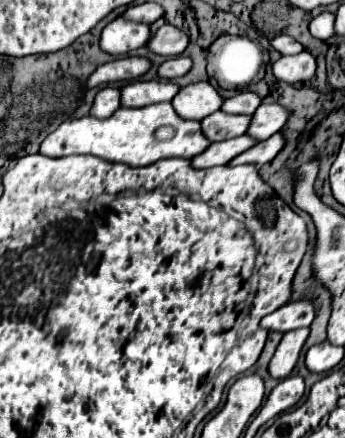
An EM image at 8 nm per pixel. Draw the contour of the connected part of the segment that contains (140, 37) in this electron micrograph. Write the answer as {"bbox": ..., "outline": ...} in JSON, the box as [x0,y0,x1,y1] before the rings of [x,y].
{"bbox":[100,19,152,55],"outline":[[[114,19],[108,23],[100,37],[100,47],[110,55],[124,55],[128,51],[140,49],[152,37],[148,23],[136,23],[130,19]]]}

